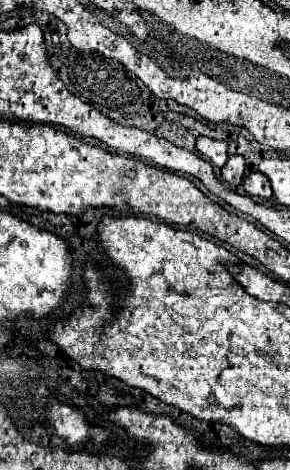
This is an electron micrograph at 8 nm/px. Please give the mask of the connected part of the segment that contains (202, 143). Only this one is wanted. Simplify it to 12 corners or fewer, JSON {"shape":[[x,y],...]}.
{"shape":[[209,137],[197,139],[197,151],[223,167],[227,143]]}

